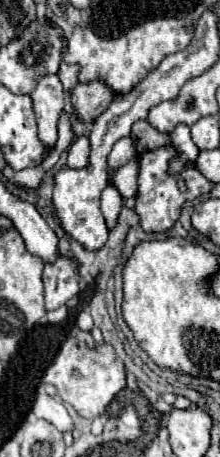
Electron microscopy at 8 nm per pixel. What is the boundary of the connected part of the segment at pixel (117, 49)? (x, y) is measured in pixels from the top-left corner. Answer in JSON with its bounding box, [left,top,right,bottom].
[63,18,191,94]

